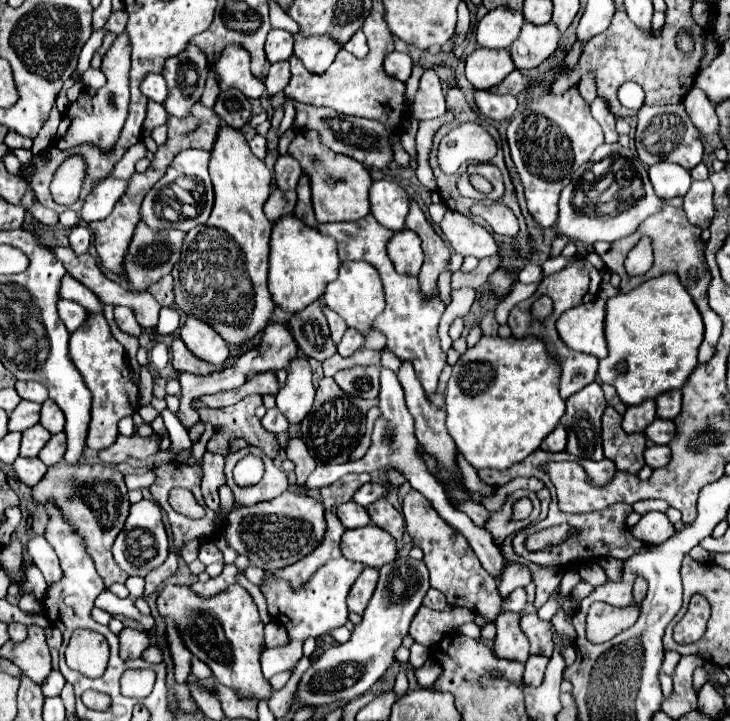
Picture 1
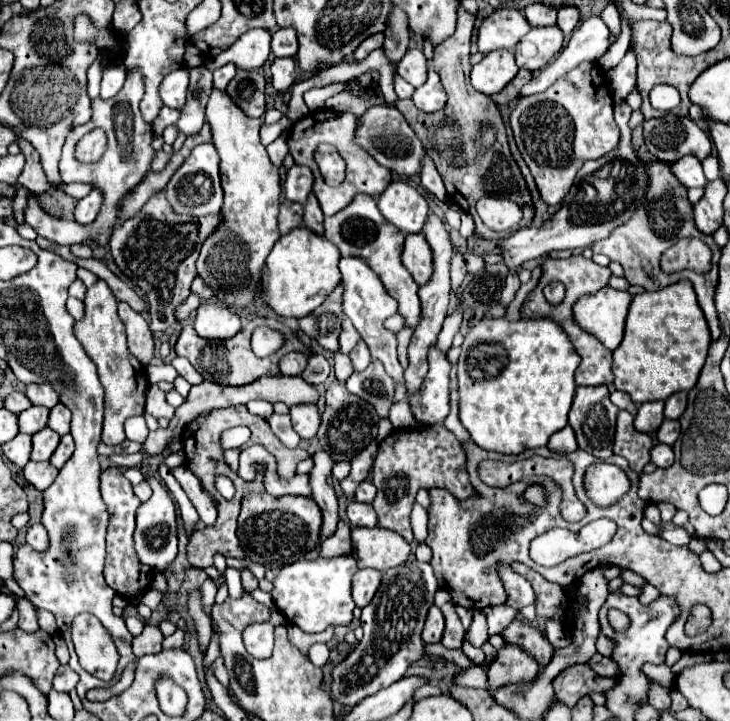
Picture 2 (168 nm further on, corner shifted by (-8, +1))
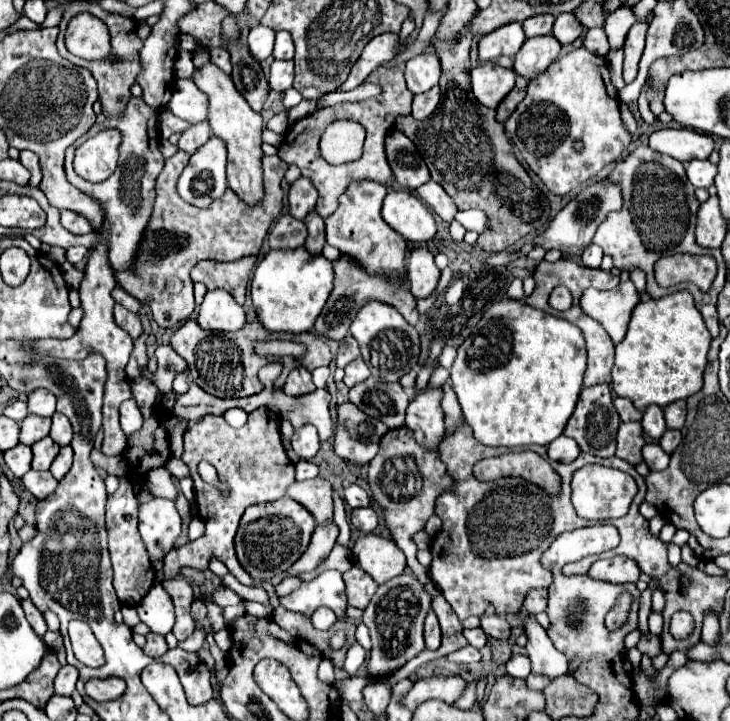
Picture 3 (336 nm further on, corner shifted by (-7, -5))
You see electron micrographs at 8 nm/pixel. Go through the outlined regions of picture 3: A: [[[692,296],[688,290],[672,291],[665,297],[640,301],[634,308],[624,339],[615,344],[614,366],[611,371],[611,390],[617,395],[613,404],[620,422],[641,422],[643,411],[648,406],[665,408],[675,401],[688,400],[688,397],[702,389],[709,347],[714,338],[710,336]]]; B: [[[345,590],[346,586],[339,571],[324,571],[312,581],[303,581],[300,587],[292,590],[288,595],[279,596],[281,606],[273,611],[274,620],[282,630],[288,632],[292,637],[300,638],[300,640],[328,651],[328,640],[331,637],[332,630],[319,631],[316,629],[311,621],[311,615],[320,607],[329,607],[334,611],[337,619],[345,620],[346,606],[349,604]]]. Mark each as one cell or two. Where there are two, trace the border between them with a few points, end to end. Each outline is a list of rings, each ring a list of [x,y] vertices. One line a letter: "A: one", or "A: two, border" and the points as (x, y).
A: two, border (617, 397), (627, 398), (642, 412)
B: two, border (281, 606), (302, 613), (310, 618)

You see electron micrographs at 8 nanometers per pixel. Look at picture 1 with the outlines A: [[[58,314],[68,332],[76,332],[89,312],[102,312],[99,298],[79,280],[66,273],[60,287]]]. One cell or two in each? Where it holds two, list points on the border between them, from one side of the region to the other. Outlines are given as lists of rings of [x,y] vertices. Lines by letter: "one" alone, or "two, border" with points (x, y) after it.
A: two, border (60, 299), (70, 299), (88, 312)

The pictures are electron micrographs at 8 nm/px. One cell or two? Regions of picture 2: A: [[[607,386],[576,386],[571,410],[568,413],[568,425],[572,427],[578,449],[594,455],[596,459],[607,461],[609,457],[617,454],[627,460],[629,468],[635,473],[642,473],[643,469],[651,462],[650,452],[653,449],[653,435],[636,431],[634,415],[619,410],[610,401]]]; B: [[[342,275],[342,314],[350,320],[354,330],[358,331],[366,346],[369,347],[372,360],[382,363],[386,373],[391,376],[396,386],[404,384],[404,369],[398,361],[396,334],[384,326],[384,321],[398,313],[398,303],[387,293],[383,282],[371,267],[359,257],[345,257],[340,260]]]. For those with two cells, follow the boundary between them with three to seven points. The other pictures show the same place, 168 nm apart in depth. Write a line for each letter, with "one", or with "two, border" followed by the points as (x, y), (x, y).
A: two, border (619, 410), (616, 414), (613, 435), (612, 450), (614, 453)
B: one

